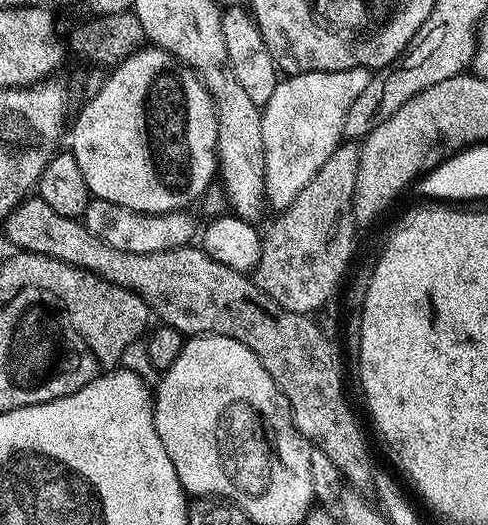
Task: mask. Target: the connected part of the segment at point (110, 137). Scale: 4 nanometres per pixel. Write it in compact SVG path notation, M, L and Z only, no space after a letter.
M144 47L136 51L132 57L114 66L108 72L105 87L101 87L101 91L94 99L86 99L82 104L83 110L76 115L75 122L71 125L69 152L73 155L73 159L77 159L77 167L81 167L81 176L85 178L92 198L117 203L122 209L132 209L138 213L174 213L191 207L187 205L193 204L210 187L211 180L213 182L216 180L217 119L215 118L215 104L211 102L207 89L199 82L193 70L187 68L172 53L154 47Z

